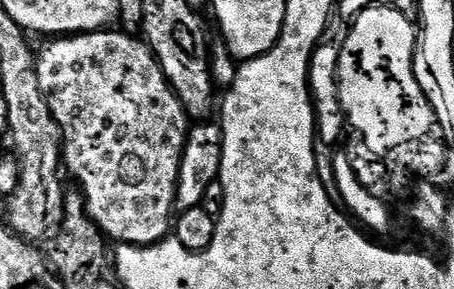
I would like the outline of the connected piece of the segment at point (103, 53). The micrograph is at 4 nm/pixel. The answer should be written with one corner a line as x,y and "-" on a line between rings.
114,30
75,33
47,42
50,44
43,49
42,56
41,53
37,56
37,71
40,80
50,79
48,100
51,113
62,131
61,158
65,170
70,170
78,178
86,210
102,228
103,234
115,244
149,247
171,234
178,178
192,120
174,86
167,81
149,43
125,35
130,34
125,30

